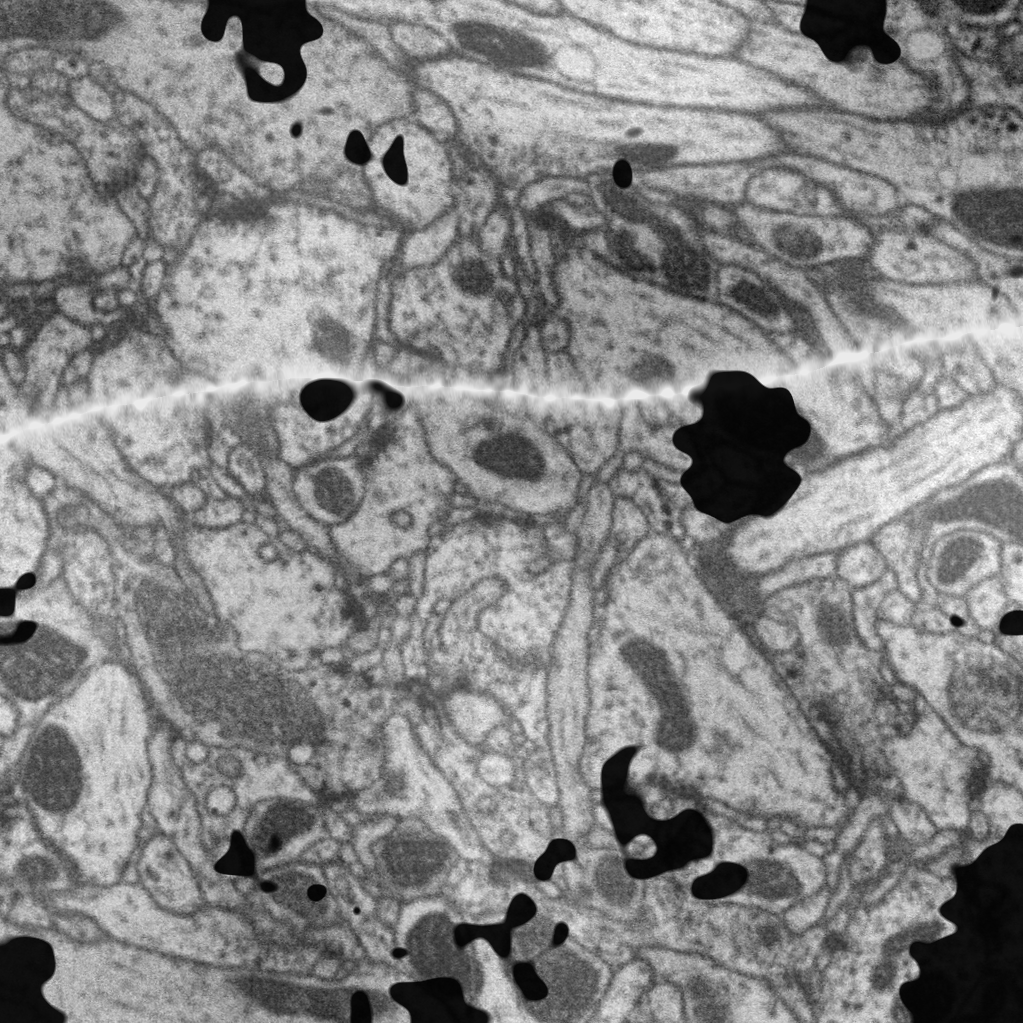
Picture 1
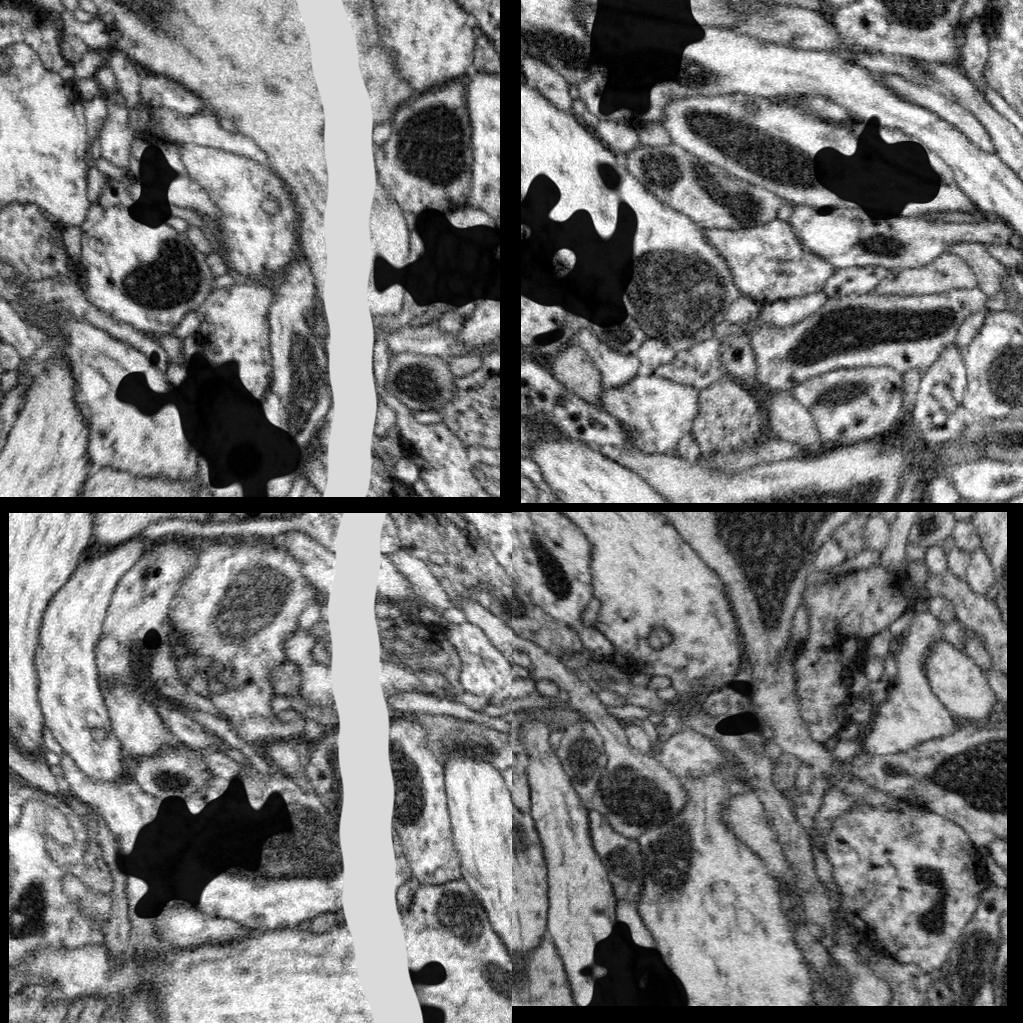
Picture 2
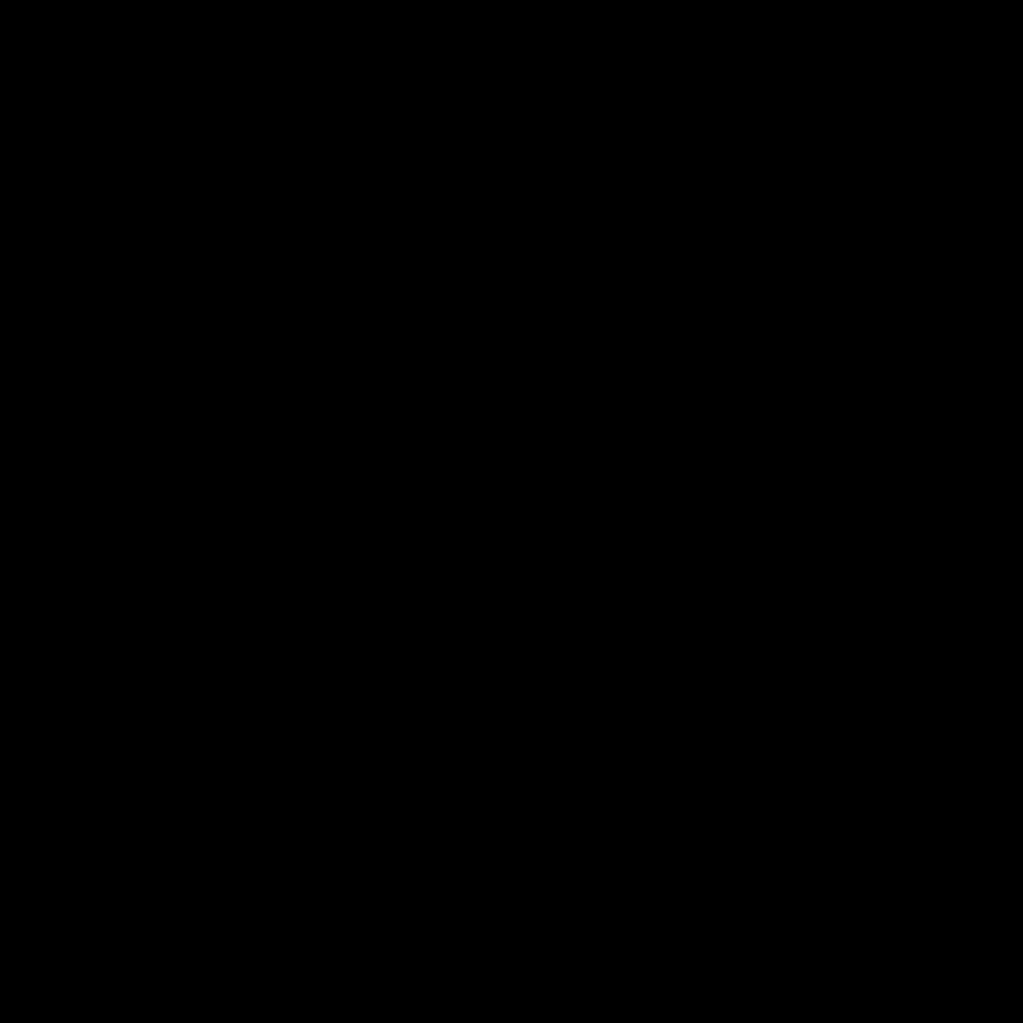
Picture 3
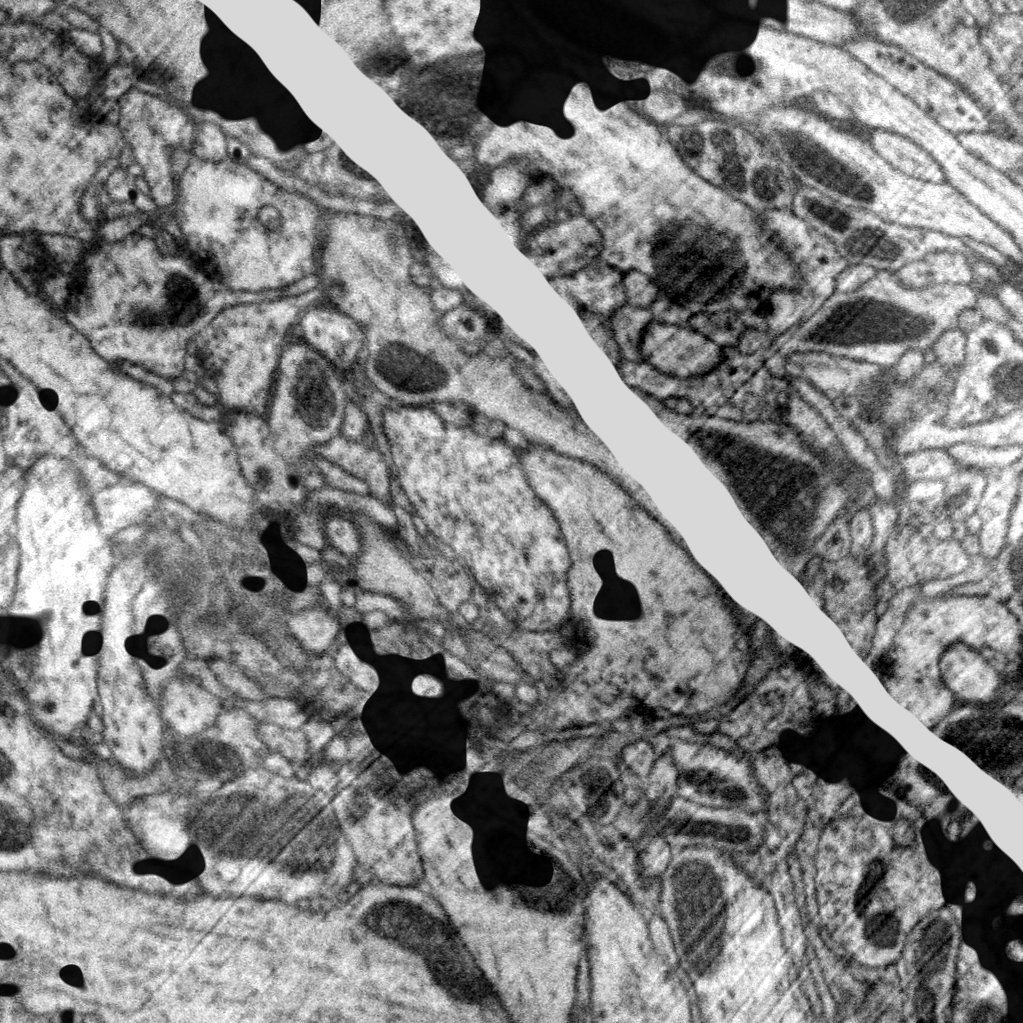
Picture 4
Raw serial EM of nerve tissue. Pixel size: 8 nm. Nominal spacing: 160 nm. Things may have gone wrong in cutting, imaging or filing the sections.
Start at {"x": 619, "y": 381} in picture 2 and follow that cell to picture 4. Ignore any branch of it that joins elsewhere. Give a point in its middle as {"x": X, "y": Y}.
{"x": 629, "y": 322}

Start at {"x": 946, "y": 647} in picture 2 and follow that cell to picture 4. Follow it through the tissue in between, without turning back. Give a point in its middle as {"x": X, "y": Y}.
{"x": 975, "y": 682}

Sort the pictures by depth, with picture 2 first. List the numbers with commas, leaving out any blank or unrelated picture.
2, 4, 1

